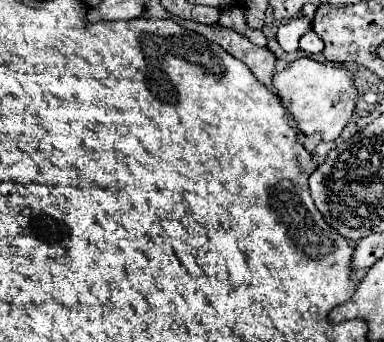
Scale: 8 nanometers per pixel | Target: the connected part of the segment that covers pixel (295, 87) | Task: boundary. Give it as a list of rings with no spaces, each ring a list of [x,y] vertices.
[[[300,57],[284,71],[276,73],[272,85],[278,91],[288,115],[296,121],[302,135],[322,135],[324,141],[334,141],[356,107],[358,91],[352,87],[350,75],[338,63],[320,63],[310,57]]]

